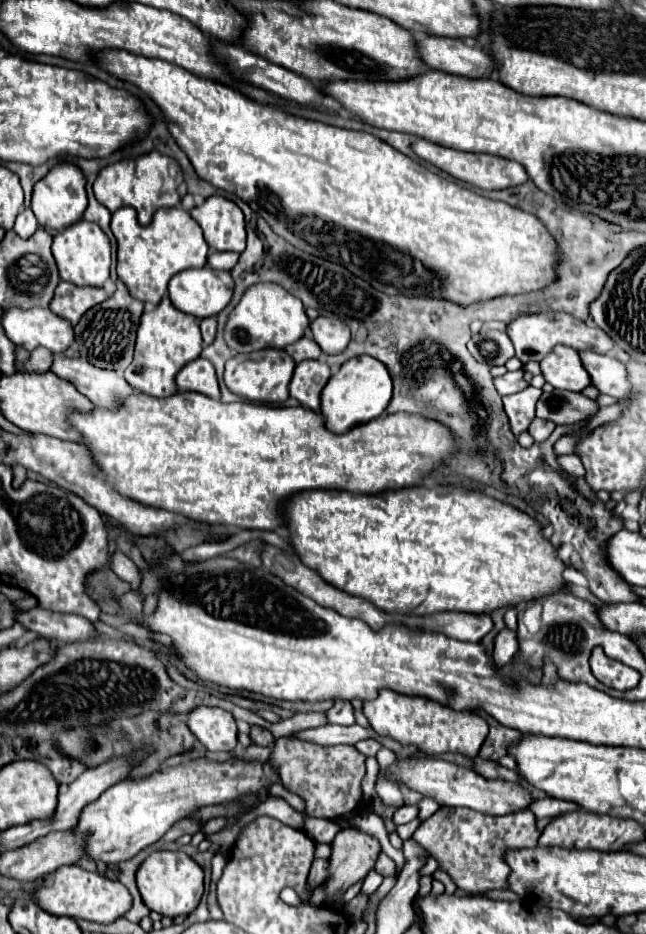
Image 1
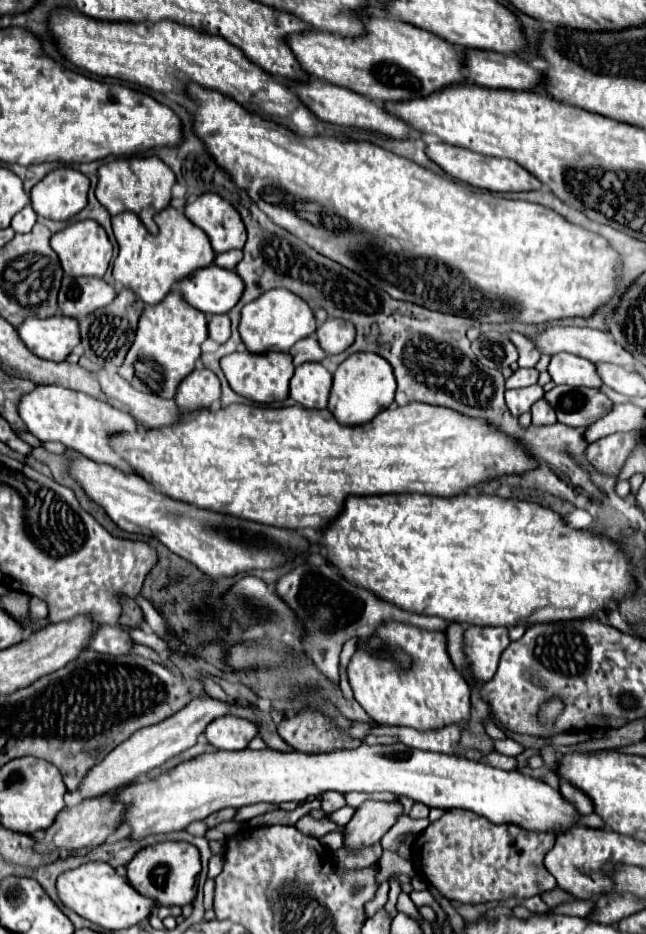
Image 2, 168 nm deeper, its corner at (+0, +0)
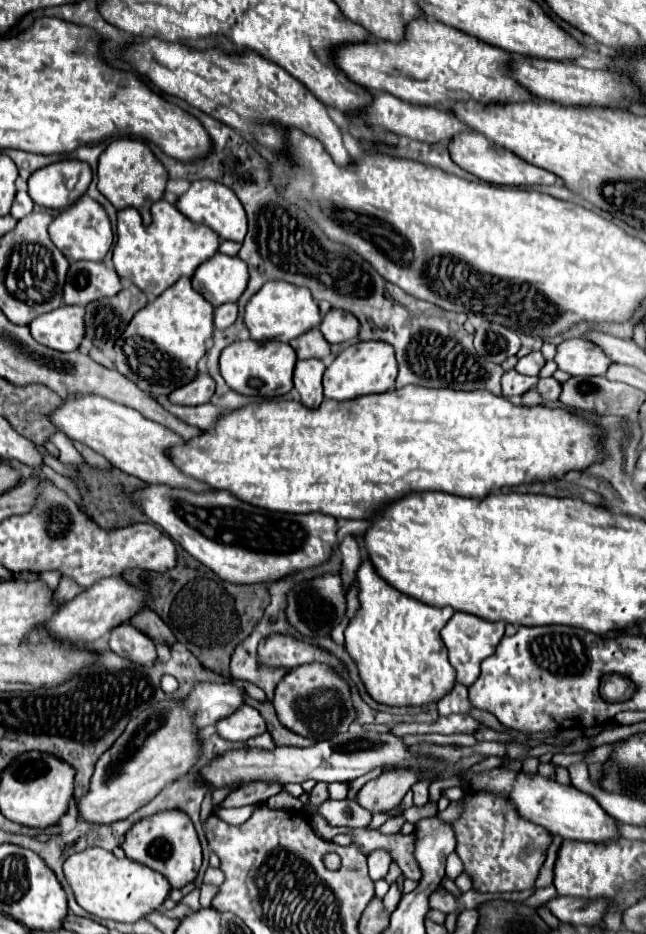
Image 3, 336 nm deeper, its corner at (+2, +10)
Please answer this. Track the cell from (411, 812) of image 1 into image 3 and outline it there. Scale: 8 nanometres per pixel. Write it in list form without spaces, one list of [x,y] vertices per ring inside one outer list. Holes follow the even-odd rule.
[[[428,778],[416,782],[412,786],[412,792],[414,792],[414,806],[424,806],[428,802],[428,788],[430,788],[430,782]]]

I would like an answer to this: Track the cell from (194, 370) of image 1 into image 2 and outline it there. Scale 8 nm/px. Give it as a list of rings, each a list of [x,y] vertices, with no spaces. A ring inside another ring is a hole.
[[[198,366],[190,376],[186,376],[186,380],[182,380],[174,400],[178,408],[188,412],[210,408],[214,402],[220,400],[220,382],[214,372]]]

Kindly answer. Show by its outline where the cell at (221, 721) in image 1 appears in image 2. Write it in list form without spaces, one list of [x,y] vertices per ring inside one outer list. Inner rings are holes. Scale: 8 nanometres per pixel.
[[[222,716],[208,724],[206,740],[218,750],[244,750],[252,738],[258,736],[258,726],[238,716]]]

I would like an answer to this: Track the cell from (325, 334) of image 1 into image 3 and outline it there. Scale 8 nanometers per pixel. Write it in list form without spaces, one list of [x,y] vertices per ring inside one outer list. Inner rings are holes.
[[[332,308],[320,322],[320,332],[330,344],[340,344],[340,342],[350,342],[358,334],[358,320],[346,312],[346,310],[336,310]]]

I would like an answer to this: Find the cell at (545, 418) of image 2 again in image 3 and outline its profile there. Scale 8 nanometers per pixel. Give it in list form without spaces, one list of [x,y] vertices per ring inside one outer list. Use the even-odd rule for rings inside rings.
[[[540,378],[536,390],[540,392],[544,402],[554,402],[560,396],[560,382],[556,382],[554,378]]]

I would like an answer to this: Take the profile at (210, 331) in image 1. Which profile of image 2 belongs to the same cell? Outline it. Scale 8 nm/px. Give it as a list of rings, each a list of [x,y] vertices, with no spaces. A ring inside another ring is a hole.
[[[216,314],[208,322],[208,332],[210,338],[218,344],[224,344],[230,338],[230,318],[228,314]]]

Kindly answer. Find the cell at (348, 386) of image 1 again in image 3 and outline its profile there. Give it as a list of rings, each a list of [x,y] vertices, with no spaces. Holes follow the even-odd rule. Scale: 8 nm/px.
[[[356,342],[344,348],[336,360],[324,372],[324,398],[330,400],[354,400],[366,394],[386,392],[394,388],[398,374],[398,364],[394,358],[394,348],[386,342]]]

